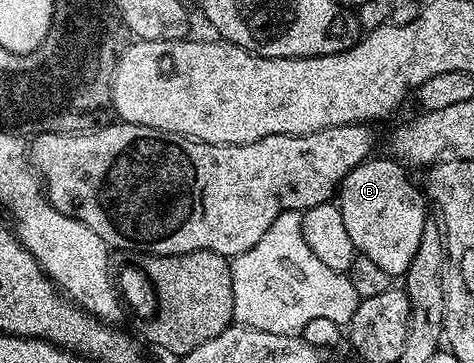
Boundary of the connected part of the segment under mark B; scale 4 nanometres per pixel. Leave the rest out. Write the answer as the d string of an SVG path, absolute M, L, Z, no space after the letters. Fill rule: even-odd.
M375 159L364 160L343 179L337 203L356 253L370 258L385 274L399 278L409 270L413 254L417 254L417 246L421 246L421 234L429 223L427 208L423 205L425 196L411 185L408 169L398 159Z

